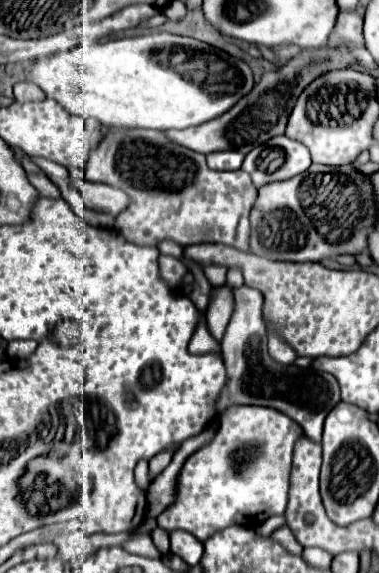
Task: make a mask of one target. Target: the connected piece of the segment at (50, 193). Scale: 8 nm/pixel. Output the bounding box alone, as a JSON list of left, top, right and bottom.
[28,172,60,198]

